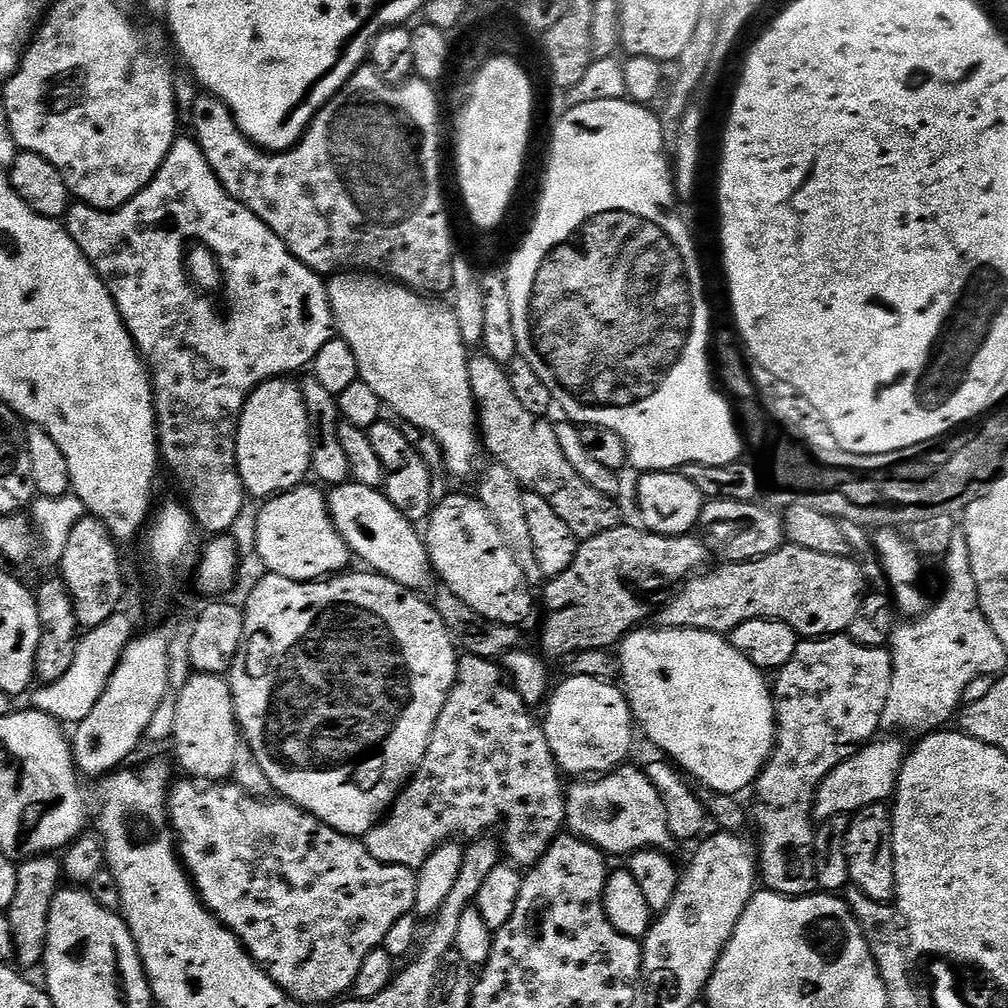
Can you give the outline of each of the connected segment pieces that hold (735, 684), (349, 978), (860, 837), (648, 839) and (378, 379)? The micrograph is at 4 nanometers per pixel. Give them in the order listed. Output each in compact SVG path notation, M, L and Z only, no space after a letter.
M660 628L655 630L656 632L644 631L629 632L618 645L618 676L621 681L624 679L622 691L628 697L628 704L632 707L632 715L639 731L641 728L648 735L649 742L654 747L661 748L665 752L661 753L677 768L687 773L693 781L701 780L705 789L729 794L740 794L743 788L751 789L760 773L768 767L768 759L772 757L772 750L776 747L776 701L769 681L768 684L764 681L765 673L755 668L741 652L734 650L731 642L719 632L699 632L689 628Z
M180 778L170 789L168 811L180 859L192 883L196 885L196 893L200 895L200 901L204 903L205 908L209 908L213 916L219 918L225 928L230 929L243 942L244 948L252 955L253 962L259 964L260 969L279 986L285 996L295 1003L297 1000L300 1004L328 1004L331 1000L339 1001L345 994L351 993L354 978L358 978L358 969L362 967L366 954L381 947L386 934L390 931L390 926L394 926L398 918L409 915L414 909L416 872L413 869L378 862L359 839L336 832L328 824L322 823L317 816L311 816L297 804L291 804L289 800L283 798L257 800L255 796L246 794L246 790L231 782L212 782L201 787L191 778Z
M887 803L871 804L849 819L844 839L846 858L850 866L850 881L866 898L889 903L896 895L894 874L894 842L892 841L892 809Z
M621 766L615 772L610 772L601 775L599 778L580 778L575 782L569 783L566 788L566 828L571 835L581 836L586 842L590 842L595 848L599 848L601 852L607 854L609 857L621 856L627 858L634 852L642 852L645 850L664 850L673 843L672 835L668 829L666 822L666 806L662 806L662 798L658 794L658 790L654 790L654 786L650 782L647 771L636 768L628 768L629 766Z
M338 272L327 281L327 285L336 332L339 339L345 340L350 350L354 350L360 379L378 394L381 405L388 407L389 404L405 420L405 425L413 424L417 433L437 439L444 448L445 462L453 477L475 473L476 459L482 456L478 404L472 398L472 379L468 373L470 352L462 338L462 330L458 330L455 311L447 303L435 304L432 301L435 299L427 295L370 272Z

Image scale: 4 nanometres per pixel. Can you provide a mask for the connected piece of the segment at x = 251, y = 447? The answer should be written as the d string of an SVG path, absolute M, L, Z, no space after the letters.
M277 378L258 384L248 396L242 410L240 425L236 431L236 465L244 483L245 493L263 502L273 496L288 492L309 479L312 467L312 427L308 421L308 411L304 401L304 390L292 378Z

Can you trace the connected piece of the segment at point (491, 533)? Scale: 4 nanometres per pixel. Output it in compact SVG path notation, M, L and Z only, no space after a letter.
M455 492L435 501L432 514L426 521L426 543L433 573L441 580L439 583L443 587L458 594L458 598L462 598L462 602L466 602L470 610L482 614L482 618L493 620L495 624L523 625L523 620L532 612L532 592L528 589L528 577L524 575L522 566L506 542L502 530L498 530L494 518L490 518L480 499L475 495L463 496L462 493Z

